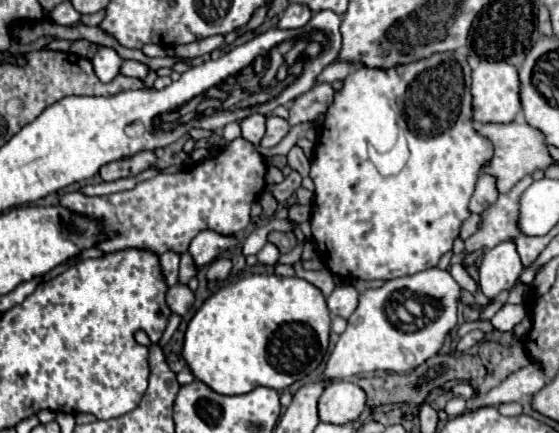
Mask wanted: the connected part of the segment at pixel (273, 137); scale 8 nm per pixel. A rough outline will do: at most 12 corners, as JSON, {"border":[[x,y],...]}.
{"border":[[266,118],[260,144],[272,148],[288,134],[284,118]]}

